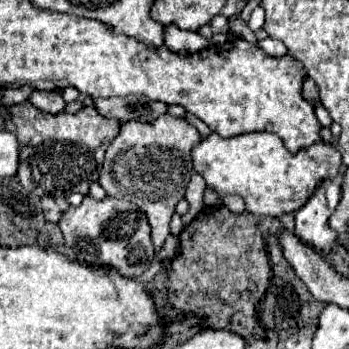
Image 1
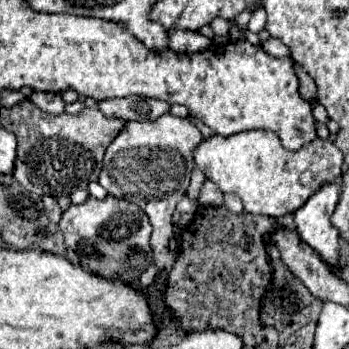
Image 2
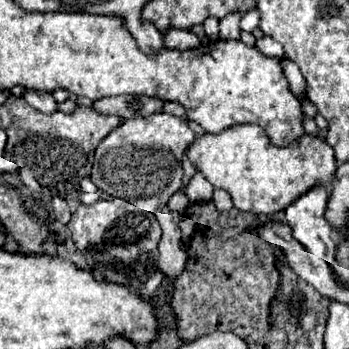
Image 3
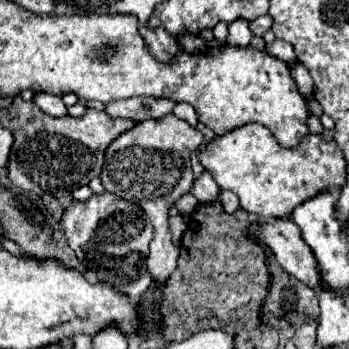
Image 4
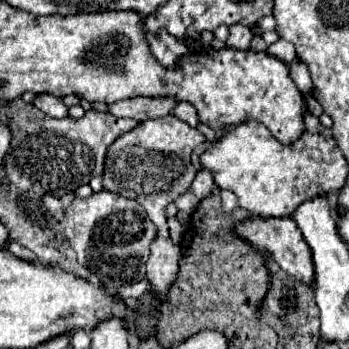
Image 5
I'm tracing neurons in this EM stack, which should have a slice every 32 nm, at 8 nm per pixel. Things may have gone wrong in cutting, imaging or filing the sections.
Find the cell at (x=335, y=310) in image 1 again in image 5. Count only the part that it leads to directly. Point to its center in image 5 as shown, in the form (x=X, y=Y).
(x=335, y=274)

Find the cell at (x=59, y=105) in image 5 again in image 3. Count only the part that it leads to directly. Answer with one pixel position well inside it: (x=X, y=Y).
(x=44, y=102)

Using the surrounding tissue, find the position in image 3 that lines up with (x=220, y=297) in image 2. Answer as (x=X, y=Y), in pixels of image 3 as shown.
(x=229, y=299)

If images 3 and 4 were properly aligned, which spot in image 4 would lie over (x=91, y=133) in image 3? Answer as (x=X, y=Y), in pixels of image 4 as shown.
(x=100, y=135)

